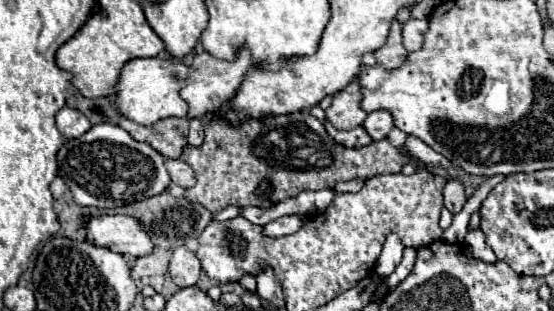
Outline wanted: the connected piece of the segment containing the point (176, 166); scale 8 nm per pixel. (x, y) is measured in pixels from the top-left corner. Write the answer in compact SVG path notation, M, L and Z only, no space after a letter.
M166 159L166 169L168 169L170 177L172 177L172 183L176 183L176 185L180 185L184 189L196 185L194 171L184 161L180 161L180 159Z

